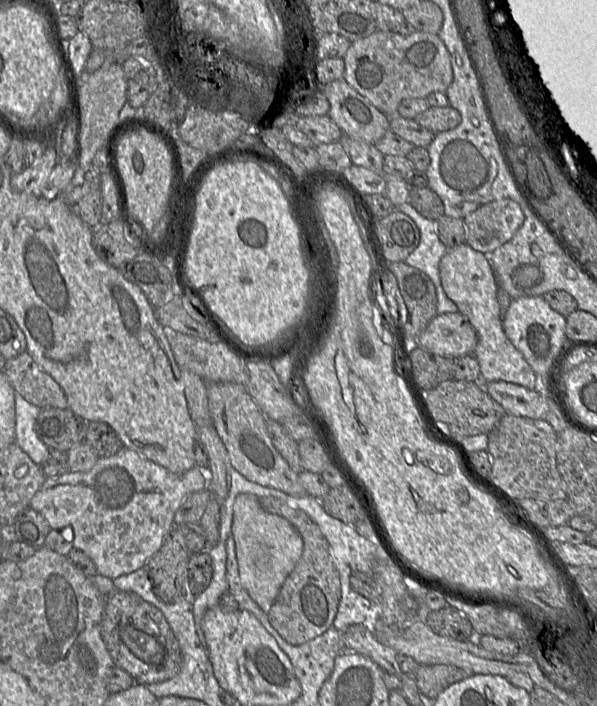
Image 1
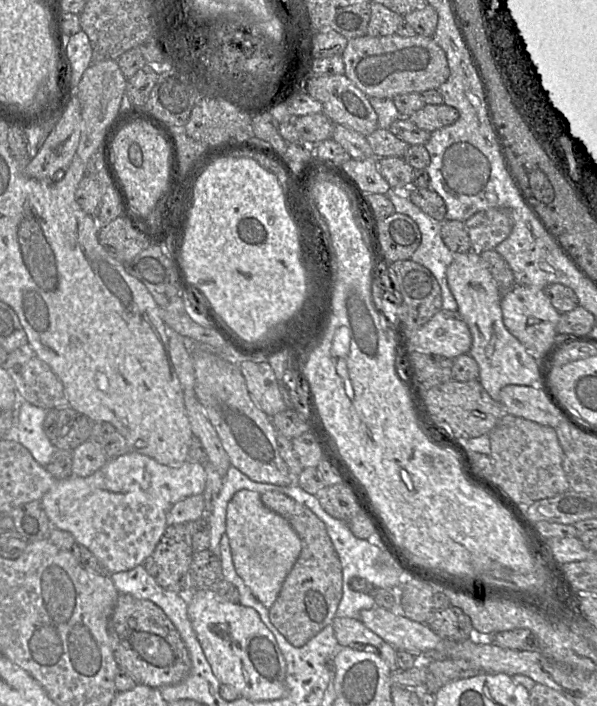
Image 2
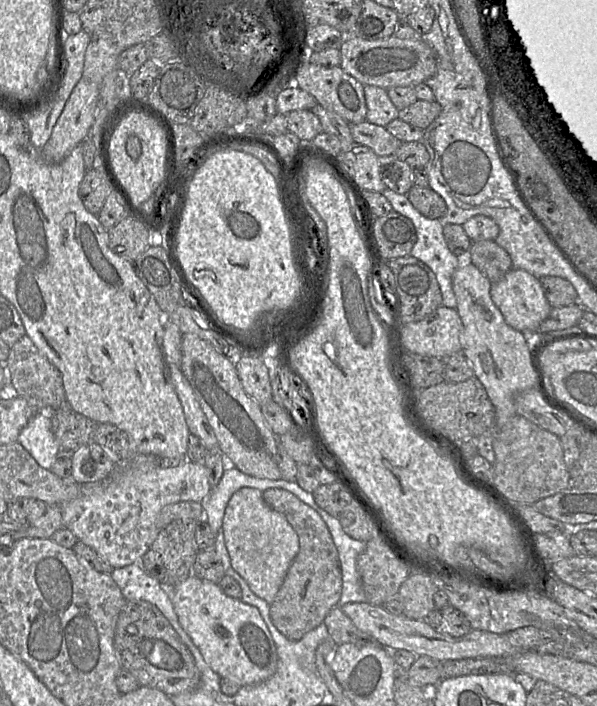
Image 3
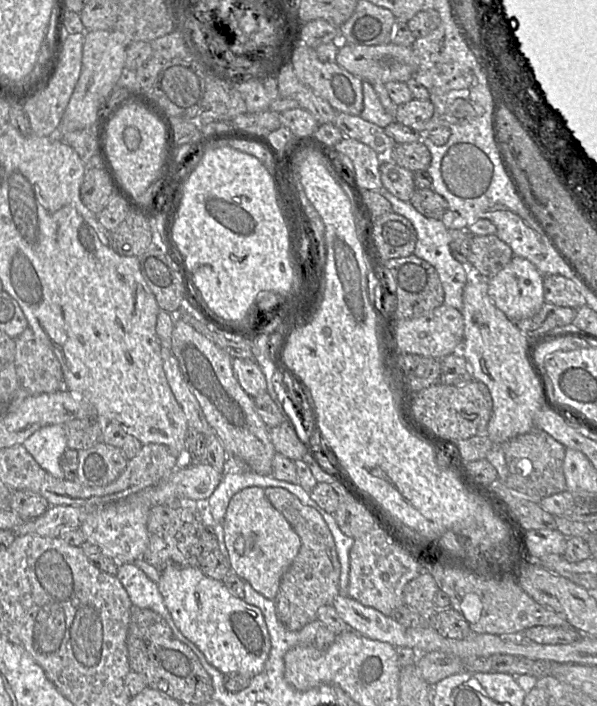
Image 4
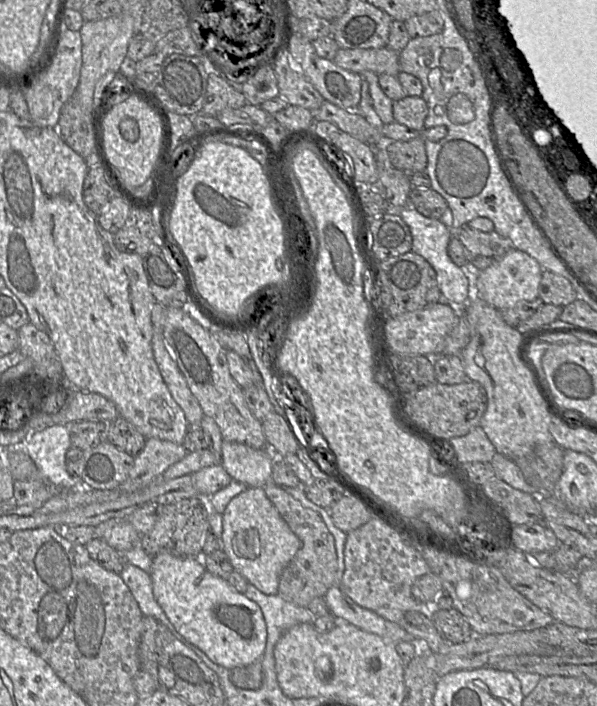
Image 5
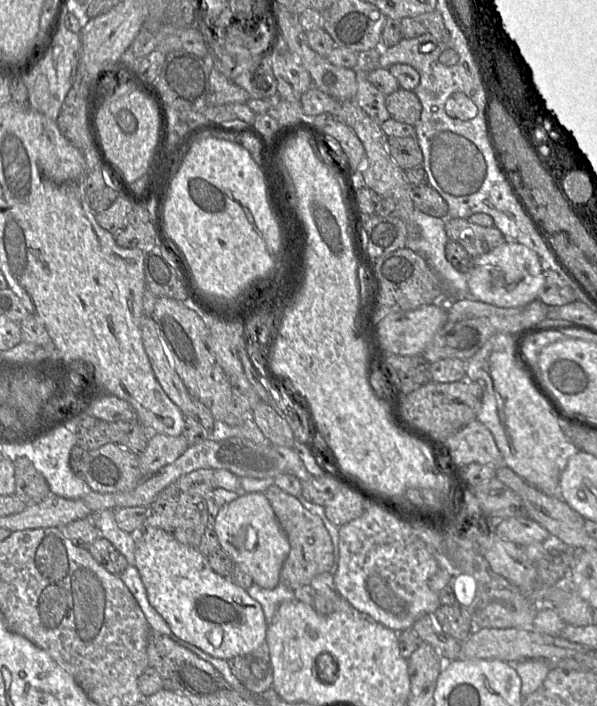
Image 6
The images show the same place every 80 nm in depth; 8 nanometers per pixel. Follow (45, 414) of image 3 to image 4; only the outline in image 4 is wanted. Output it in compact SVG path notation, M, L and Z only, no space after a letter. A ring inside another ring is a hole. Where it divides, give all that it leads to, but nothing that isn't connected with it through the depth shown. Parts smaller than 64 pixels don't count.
M47 425L28 437L22 446L38 465L57 479L64 479L60 457L67 447L64 425Z

